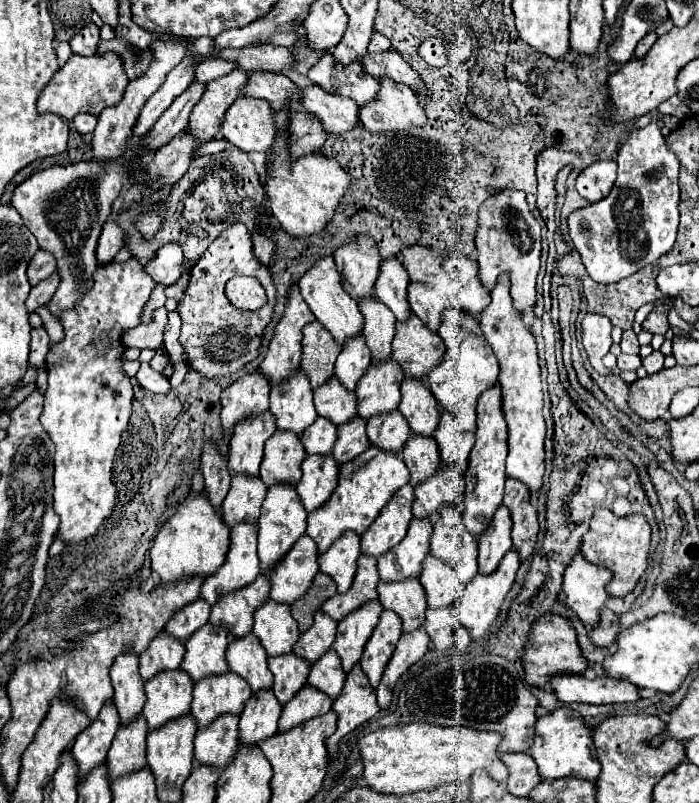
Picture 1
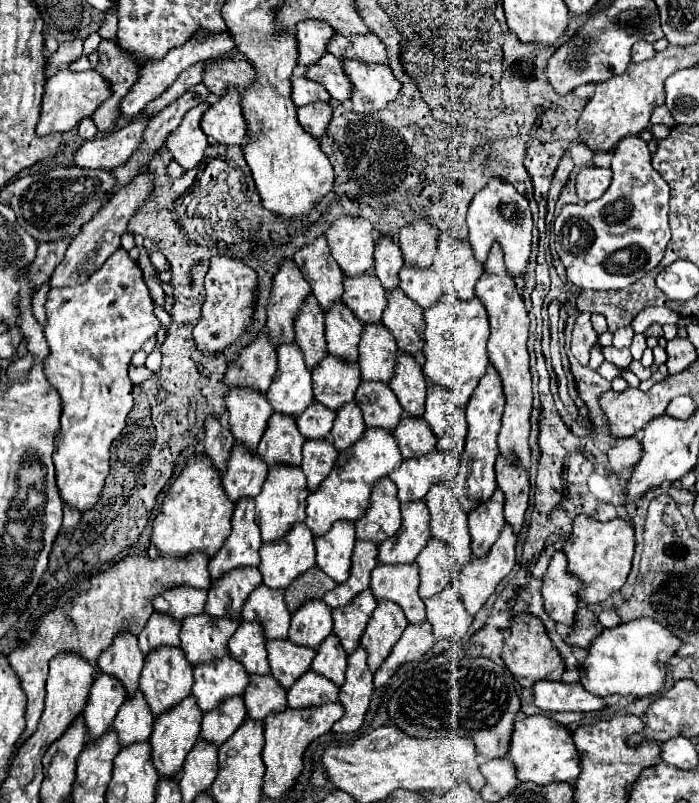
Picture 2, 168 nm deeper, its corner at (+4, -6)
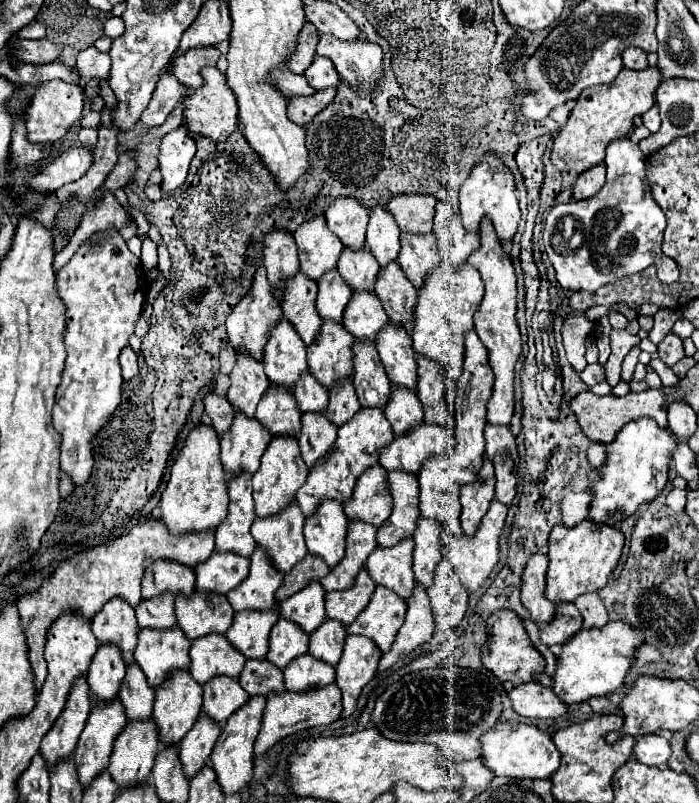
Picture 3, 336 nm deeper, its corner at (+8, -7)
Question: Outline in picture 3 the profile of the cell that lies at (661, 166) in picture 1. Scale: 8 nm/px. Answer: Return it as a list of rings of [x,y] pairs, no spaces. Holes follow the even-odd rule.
[[[619,138],[617,142],[611,142],[607,146],[605,156],[605,168],[607,168],[607,182],[603,190],[599,190],[597,196],[581,202],[569,202],[569,204],[557,204],[551,208],[551,212],[545,218],[543,228],[543,244],[545,252],[557,272],[557,282],[571,292],[595,292],[605,284],[619,282],[627,278],[629,274],[637,274],[653,264],[657,264],[663,258],[661,242],[663,242],[663,230],[665,230],[665,214],[659,210],[649,180],[645,178],[645,156],[639,150],[637,144],[633,144],[629,138]]]

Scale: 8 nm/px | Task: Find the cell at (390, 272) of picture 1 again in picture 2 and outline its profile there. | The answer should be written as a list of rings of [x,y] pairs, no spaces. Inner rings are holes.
[[[379,235],[375,241],[375,275],[381,279],[383,287],[395,289],[399,285],[399,269],[403,265],[401,247],[389,235]]]

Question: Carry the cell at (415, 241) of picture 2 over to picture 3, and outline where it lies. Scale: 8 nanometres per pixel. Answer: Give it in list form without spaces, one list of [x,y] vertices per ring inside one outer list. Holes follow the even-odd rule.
[[[401,194],[387,204],[401,232],[405,234],[431,234],[433,214],[437,200],[421,194]]]

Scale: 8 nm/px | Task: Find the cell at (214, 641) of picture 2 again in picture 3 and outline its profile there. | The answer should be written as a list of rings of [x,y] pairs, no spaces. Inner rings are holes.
[[[195,592],[193,596],[177,596],[175,614],[179,628],[189,640],[207,634],[225,634],[235,616],[225,596],[201,592]]]

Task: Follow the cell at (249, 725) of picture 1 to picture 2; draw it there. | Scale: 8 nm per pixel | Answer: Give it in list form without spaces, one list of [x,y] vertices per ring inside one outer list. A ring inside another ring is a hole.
[[[271,673],[251,675],[243,699],[251,719],[265,719],[271,711],[287,709],[287,691],[271,677]]]

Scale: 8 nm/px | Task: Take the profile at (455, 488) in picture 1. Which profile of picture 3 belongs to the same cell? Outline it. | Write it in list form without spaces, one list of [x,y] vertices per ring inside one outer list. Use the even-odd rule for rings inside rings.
[[[423,422],[417,426],[417,430],[405,436],[397,436],[387,448],[383,448],[379,464],[389,472],[405,470],[409,474],[419,474],[425,460],[447,452],[451,444],[453,434],[449,430]]]

